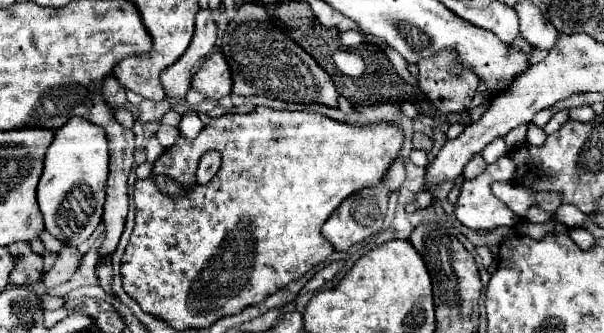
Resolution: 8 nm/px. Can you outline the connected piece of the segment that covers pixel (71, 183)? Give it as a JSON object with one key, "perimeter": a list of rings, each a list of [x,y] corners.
{"perimeter":[[[70,118],[62,130],[54,134],[54,140],[44,158],[44,174],[38,184],[38,204],[44,216],[46,230],[68,246],[78,246],[84,242],[102,220],[102,208],[106,200],[108,182],[108,138],[100,126],[94,126],[86,118]]]}

